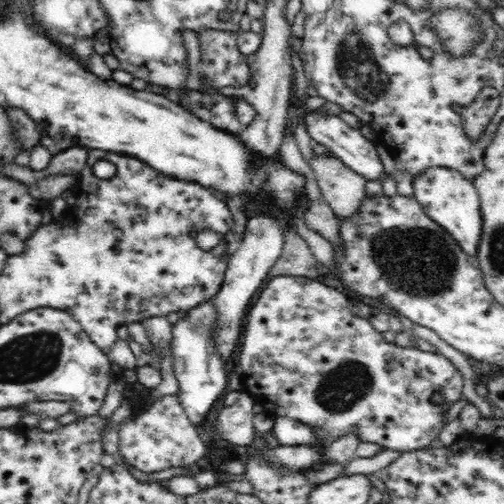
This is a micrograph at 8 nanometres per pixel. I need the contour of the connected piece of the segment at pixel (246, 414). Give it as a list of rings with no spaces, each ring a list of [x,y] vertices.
[[[242,389],[239,399],[233,405],[216,414],[217,421],[211,430],[213,435],[234,445],[251,447],[259,436],[252,423],[255,415],[252,406],[255,402],[254,397]]]

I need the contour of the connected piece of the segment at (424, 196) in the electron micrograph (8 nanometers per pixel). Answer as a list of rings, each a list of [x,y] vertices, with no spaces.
[[[426,168],[424,172],[410,176],[416,201],[432,221],[444,228],[456,240],[466,255],[477,259],[478,244],[483,232],[481,203],[472,180],[449,168]]]

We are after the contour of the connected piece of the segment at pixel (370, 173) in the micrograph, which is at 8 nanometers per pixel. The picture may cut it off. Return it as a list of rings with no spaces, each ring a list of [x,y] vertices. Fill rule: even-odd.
[[[317,110],[311,113],[306,113],[303,120],[308,134],[312,138],[312,142],[324,144],[326,148],[338,157],[348,169],[352,169],[360,176],[368,180],[384,180],[387,172],[382,165],[382,159],[378,155],[374,140],[364,137],[359,129],[352,129],[346,122],[340,119],[339,115],[326,116],[325,114],[319,115]]]

